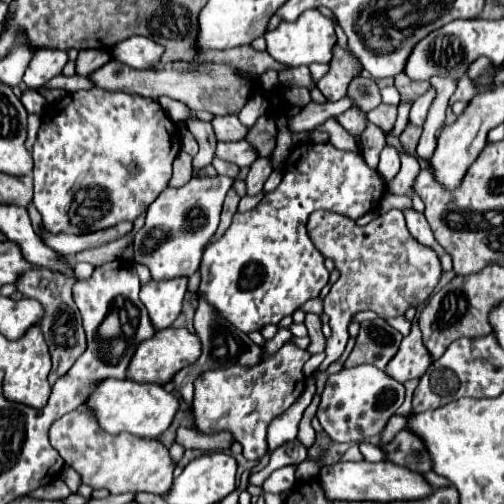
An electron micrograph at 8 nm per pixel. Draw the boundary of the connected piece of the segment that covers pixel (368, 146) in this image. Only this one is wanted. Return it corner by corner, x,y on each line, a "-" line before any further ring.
369,122
367,128
365,128
365,132
361,134
361,144
363,144
363,150
365,150
365,160
371,166
377,166
379,152
385,146
385,134
383,134
383,130
379,126
373,126

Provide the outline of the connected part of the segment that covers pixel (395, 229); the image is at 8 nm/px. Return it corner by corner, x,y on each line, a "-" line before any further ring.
317,210
309,216
307,234
323,258
331,258
339,272
339,280
323,300
323,312
329,316
333,334
327,338
327,358
321,362
321,370
343,354
349,338
347,326
355,312
373,310
385,320
403,316
409,308
421,308
427,302
443,274
437,252
411,236
401,210
379,214
367,226
359,226
341,214

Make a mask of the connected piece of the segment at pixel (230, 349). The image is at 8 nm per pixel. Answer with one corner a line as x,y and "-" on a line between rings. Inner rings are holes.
197,270
193,274
193,278
189,278
189,290
197,294
197,310
195,310
195,320
193,320
193,326
195,326
195,334
199,336
201,340
201,356
197,358
197,362
193,362
191,366
185,366
181,368
173,378
171,378
171,384
175,386
175,390
179,392
181,400
189,406
187,410
187,420
191,420
191,428
195,430
195,422
193,422
193,382
207,370
219,370
219,368
229,368
229,366
257,366
261,364
261,346
253,344
249,336
245,336
241,330
237,330
231,322
227,322
199,292
199,284
201,284
201,270
-
247,340
247,346
243,346
243,342

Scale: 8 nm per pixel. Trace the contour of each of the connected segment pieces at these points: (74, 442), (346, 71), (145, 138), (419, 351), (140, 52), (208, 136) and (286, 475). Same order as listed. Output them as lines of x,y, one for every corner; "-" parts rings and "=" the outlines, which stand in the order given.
85,406
65,414
49,428
49,442
65,460
67,466
75,468
83,484
91,488
107,488
111,494
125,494
125,492
153,492
165,494
173,484
173,468
175,464
169,458
167,448
149,438
139,438
127,432
109,434
89,418
=
339,44
333,46
333,58
329,62
329,72
317,82
317,88
327,100
341,100
347,92
347,86
353,76
361,72
361,62
349,50
=
101,88
77,90
65,94
59,102
45,108
41,128
33,144
33,204
43,216
43,226
51,234
89,234
119,222
135,222
149,202
169,186
171,164
179,154
181,140
177,126
153,98
125,92
107,92
=
413,324
409,336
403,338
399,352
391,358
385,372
393,376
397,382
407,382
413,378
421,378
429,366
431,366
429,352
421,342
421,332
417,324
=
133,36
133,38
119,42
111,52
113,52
115,60
119,60
127,66
133,66
137,70
153,70
161,62
165,48
157,42
153,42
151,38
=
191,110
191,116
185,120
185,124
187,124
187,130
195,136
197,144
199,144
199,152
193,158
193,170
199,170
201,166
211,164
211,160
213,160
213,148
215,148
217,138
213,134
211,122
199,120
193,110
=
283,466
275,470
275,482
263,482
263,490
271,494
281,494
291,490
295,484
295,466

